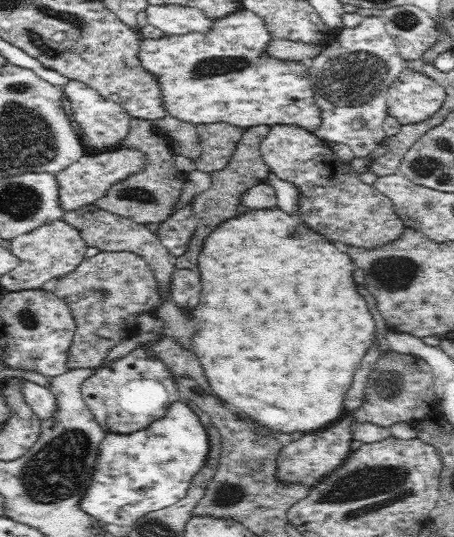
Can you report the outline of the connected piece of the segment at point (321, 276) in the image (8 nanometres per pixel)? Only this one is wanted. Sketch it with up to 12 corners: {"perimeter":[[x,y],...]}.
{"perimeter":[[301,219],[223,221],[195,351],[272,435],[341,420],[376,339]]}

